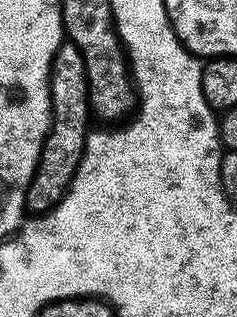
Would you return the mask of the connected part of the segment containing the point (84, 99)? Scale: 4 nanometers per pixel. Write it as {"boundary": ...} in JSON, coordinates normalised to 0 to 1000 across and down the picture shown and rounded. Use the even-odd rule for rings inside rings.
{"boundary":[[[287,123],[262,126],[224,177],[207,227],[207,309],[224,372],[207,382],[207,420],[190,429],[173,498],[105,618],[110,662],[139,678],[211,672],[274,625],[342,495],[359,486],[359,435],[384,416],[367,211],[350,199],[350,161],[333,161],[333,148]]]}

